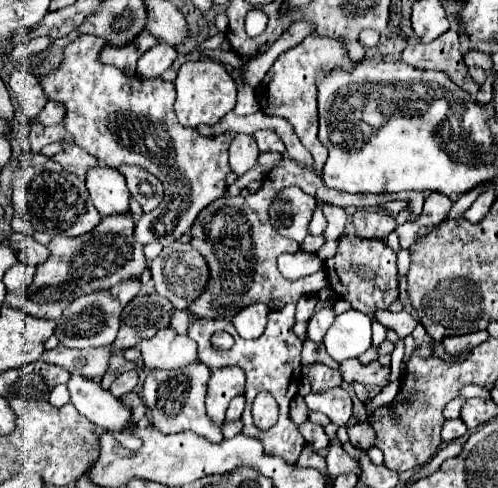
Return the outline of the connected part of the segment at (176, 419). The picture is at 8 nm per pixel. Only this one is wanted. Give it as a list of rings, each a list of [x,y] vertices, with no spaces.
[[[190,364],[186,368],[176,370],[152,370],[142,386],[142,400],[150,410],[150,422],[154,428],[158,428],[162,434],[174,434],[174,432],[196,432],[198,436],[210,440],[210,442],[222,442],[222,430],[214,426],[204,410],[204,394],[206,394],[206,382],[208,382],[210,370],[206,364]]]

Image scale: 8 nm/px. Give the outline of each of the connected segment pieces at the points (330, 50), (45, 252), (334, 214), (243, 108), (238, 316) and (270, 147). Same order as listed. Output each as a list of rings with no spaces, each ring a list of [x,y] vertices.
[[[306,36],[298,46],[286,50],[284,54],[280,54],[276,58],[276,62],[272,64],[272,68],[268,70],[266,78],[264,78],[264,92],[260,98],[260,106],[262,112],[266,114],[274,114],[280,118],[286,118],[288,122],[292,122],[298,138],[302,140],[302,144],[306,146],[306,150],[310,150],[312,158],[314,158],[314,172],[320,174],[322,166],[328,158],[328,150],[320,144],[318,140],[318,86],[316,86],[316,78],[318,74],[326,74],[332,72],[334,68],[346,68],[350,72],[350,68],[354,68],[354,62],[348,56],[348,50],[344,48],[344,44],[336,38],[320,38],[320,36]]]
[[[14,232],[10,238],[8,238],[8,244],[14,246],[18,250],[18,260],[24,262],[24,264],[42,264],[48,260],[50,256],[50,250],[42,244],[38,244],[34,238],[30,236],[22,236],[18,232]]]
[[[324,204],[324,216],[328,220],[328,226],[324,230],[324,238],[326,240],[340,238],[342,232],[344,232],[344,226],[346,226],[346,212],[342,208],[338,208],[338,206]]]
[[[242,84],[242,86],[238,88],[238,102],[236,102],[236,106],[234,106],[234,114],[246,116],[246,114],[254,114],[254,112],[258,112],[258,110],[260,110],[260,106],[258,106],[254,88],[250,88],[248,84]]]
[[[258,302],[258,304],[250,304],[246,308],[242,308],[240,312],[234,314],[232,324],[238,330],[238,334],[246,340],[252,338],[260,338],[264,328],[266,328],[266,314],[268,314],[268,306]]]
[[[260,130],[254,134],[260,152],[284,152],[282,140],[272,130]]]

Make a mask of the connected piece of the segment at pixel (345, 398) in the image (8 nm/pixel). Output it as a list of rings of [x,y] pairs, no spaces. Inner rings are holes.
[[[332,388],[322,394],[310,392],[306,396],[306,404],[310,410],[326,414],[338,426],[346,426],[352,416],[352,400],[344,388]]]

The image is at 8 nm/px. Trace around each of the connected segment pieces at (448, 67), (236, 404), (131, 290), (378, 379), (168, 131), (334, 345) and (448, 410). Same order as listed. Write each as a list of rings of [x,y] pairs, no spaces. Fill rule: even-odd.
[[[448,30],[430,44],[422,44],[422,42],[412,44],[402,52],[402,62],[418,70],[440,70],[446,76],[450,76],[454,84],[458,84],[458,88],[474,96],[480,86],[466,72],[458,38],[460,34],[456,30]]]
[[[238,396],[238,398],[234,398],[234,400],[230,402],[228,412],[226,412],[226,420],[228,420],[228,422],[238,420],[240,414],[242,414],[242,410],[244,410],[244,396]]]
[[[130,280],[130,282],[116,284],[116,286],[110,290],[110,294],[112,294],[122,306],[126,306],[138,292],[140,292],[140,282],[138,282],[138,280]]]
[[[378,360],[370,362],[370,364],[360,364],[356,362],[356,366],[346,366],[346,368],[354,368],[354,370],[340,370],[342,378],[356,378],[356,380],[368,380],[370,384],[376,384],[376,386],[384,386],[388,382],[388,372],[390,368],[384,368],[378,364]]]
[[[80,36],[66,46],[60,68],[48,72],[40,84],[48,100],[66,106],[64,128],[80,148],[110,168],[120,168],[122,164],[140,166],[164,184],[162,204],[138,220],[134,238],[144,244],[152,240],[176,242],[192,228],[198,212],[224,196],[224,176],[230,172],[228,146],[234,140],[234,132],[204,138],[196,128],[184,128],[172,108],[176,98],[174,84],[160,78],[128,78],[114,66],[104,66],[98,60],[104,46],[106,42],[98,36]]]
[[[348,310],[336,316],[324,338],[326,352],[336,362],[344,362],[348,358],[358,358],[360,354],[364,354],[372,346],[370,322],[372,320],[358,310]]]
[[[458,396],[455,399],[451,400],[444,408],[444,418],[446,420],[459,418],[461,409],[465,402],[466,399],[462,396]]]

